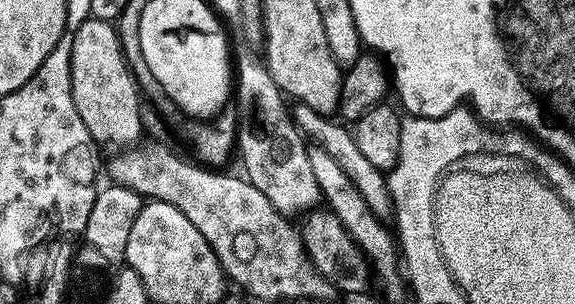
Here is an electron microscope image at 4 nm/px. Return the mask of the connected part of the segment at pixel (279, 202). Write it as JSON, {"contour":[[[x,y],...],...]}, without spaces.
{"contour":[[[250,48],[237,49],[236,52],[236,83],[232,88],[235,100],[234,113],[236,117],[236,148],[242,158],[245,179],[256,186],[258,190],[285,216],[305,213],[313,209],[321,201],[321,192],[312,175],[309,165],[309,145],[305,137],[294,124],[293,115],[288,107],[287,97],[282,89],[276,86],[272,74],[266,69],[265,59],[258,56]]]}

